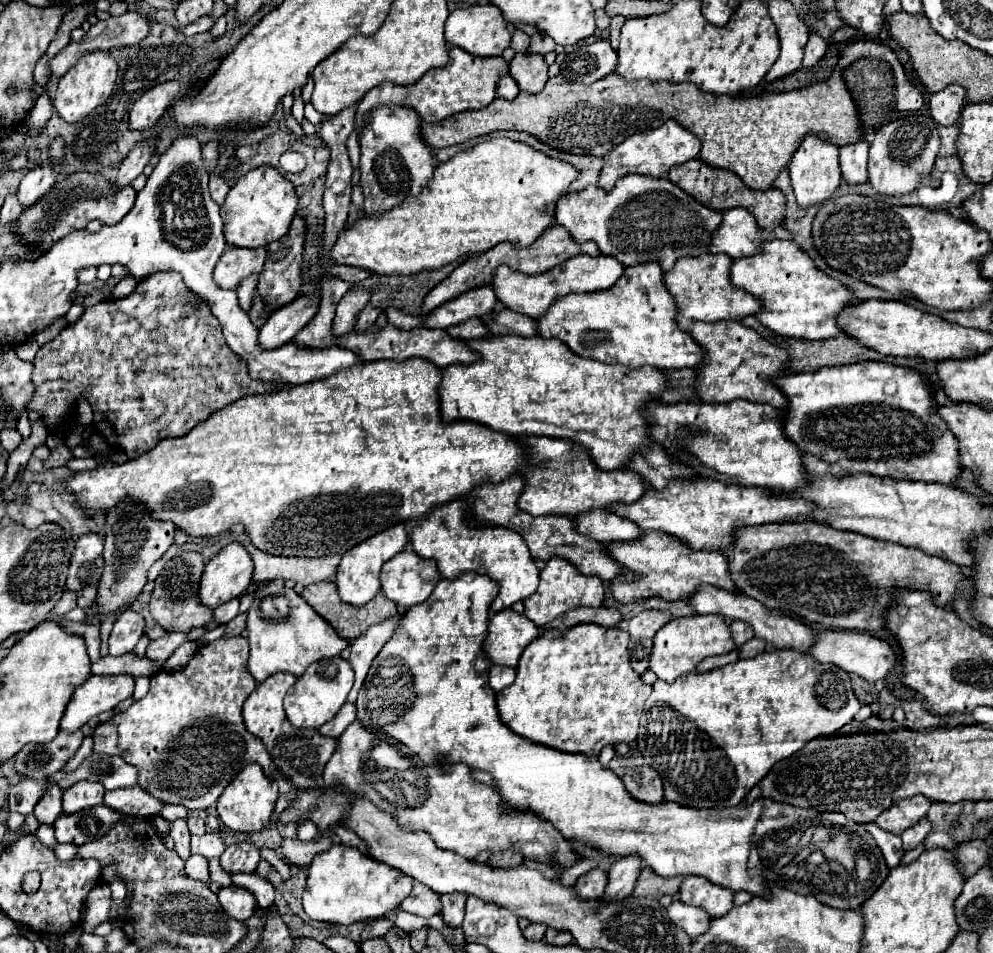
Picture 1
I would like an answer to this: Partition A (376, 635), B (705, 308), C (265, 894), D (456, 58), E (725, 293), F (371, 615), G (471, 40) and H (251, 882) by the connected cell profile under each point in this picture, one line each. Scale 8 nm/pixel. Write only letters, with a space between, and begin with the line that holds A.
A
B E
C H
D
F
G

